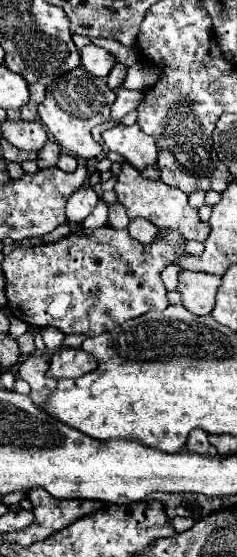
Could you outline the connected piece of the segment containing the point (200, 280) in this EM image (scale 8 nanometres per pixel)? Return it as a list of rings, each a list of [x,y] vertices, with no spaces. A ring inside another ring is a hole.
[[[183,271],[179,275],[177,291],[183,295],[183,305],[195,315],[209,315],[215,307],[215,295],[221,285],[221,277],[207,273]]]

